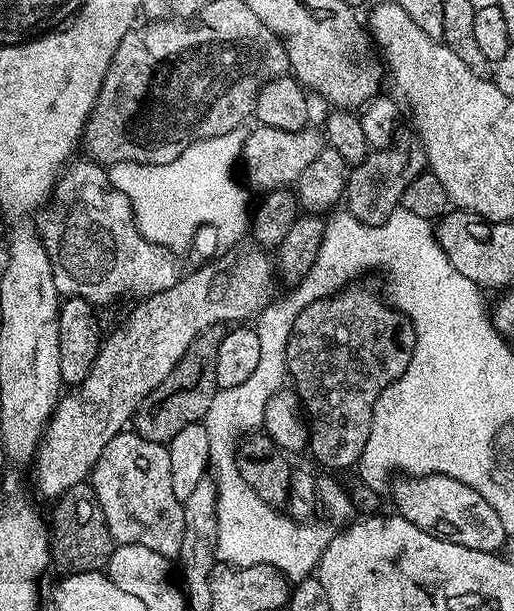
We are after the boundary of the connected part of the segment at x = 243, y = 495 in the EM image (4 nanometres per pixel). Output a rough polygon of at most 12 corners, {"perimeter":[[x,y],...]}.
{"perimeter":[[235,459],[217,478],[217,558],[317,572],[352,501],[320,477],[322,516],[296,521],[254,491]]}

